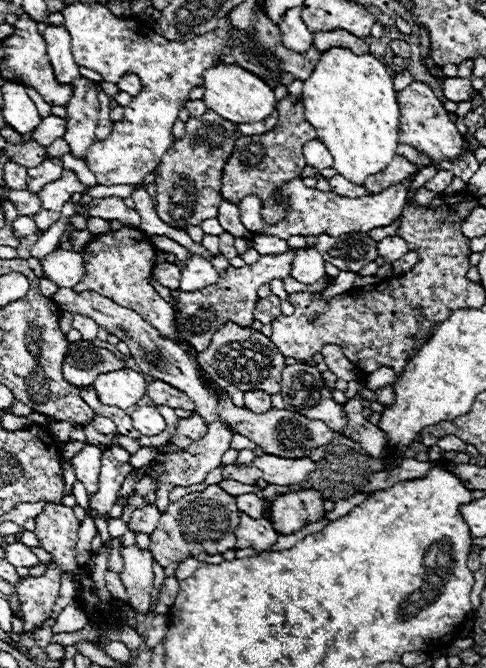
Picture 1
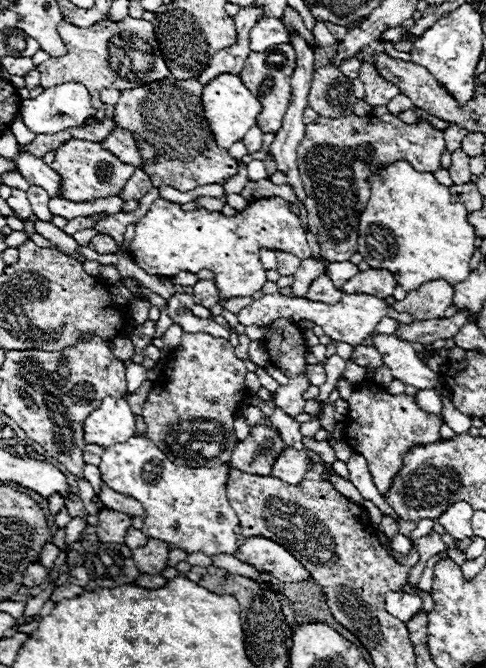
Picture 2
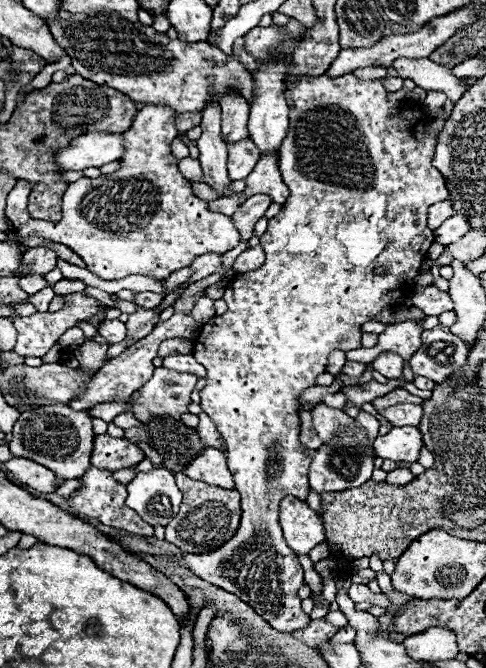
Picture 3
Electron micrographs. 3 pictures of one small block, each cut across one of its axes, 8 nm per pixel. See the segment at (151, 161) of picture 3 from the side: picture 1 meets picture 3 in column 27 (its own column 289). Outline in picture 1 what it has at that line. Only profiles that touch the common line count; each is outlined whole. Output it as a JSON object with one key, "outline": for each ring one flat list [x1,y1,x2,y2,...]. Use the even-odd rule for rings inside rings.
{"outline":[[410,176,410,178,406,178,398,184,392,184,392,186,384,188,382,192,378,192,374,196,344,198,344,196,338,196,334,192,320,192,316,188,306,188,302,184,302,178,298,178,298,180,284,182,278,188,280,200,286,200,288,206,290,206,284,220,280,220,278,224,264,222,264,218,262,218,262,200,254,194,246,196,238,204,240,206,240,220,254,234,274,234,274,236,284,238,284,240,288,240,290,236,296,236,296,234,302,234,302,236,316,236,316,234,342,236,342,234,350,234,350,232,370,232,372,228,392,224,402,214,402,208,408,202,406,198,408,198,408,188,410,188,412,182,414,182,414,176]]}

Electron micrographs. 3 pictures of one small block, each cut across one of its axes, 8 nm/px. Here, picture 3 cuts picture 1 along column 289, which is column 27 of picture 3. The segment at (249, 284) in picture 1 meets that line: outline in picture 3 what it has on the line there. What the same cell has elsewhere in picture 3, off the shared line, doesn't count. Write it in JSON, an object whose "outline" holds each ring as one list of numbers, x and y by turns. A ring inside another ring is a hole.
{"outline":[[30,248,22,254,22,264,20,272,22,276,32,276,32,274,48,274,50,270,56,268,56,252,48,248]]}

